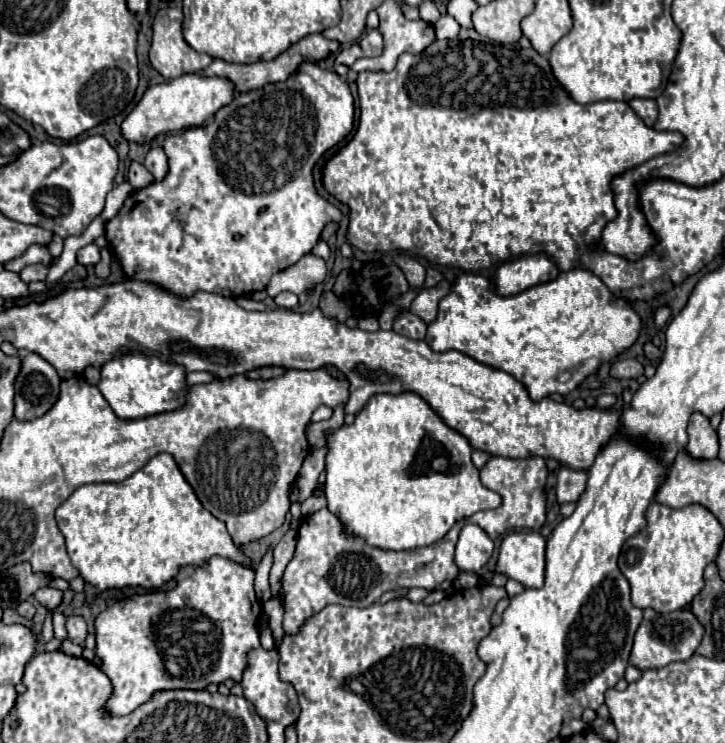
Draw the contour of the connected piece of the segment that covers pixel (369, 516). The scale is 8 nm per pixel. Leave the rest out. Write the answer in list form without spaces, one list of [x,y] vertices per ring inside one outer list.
[[[413,392],[399,396],[375,394],[355,416],[355,422],[331,432],[327,442],[331,446],[325,466],[327,508],[347,524],[349,532],[363,536],[371,546],[387,550],[427,546],[441,540],[457,520],[501,504],[501,496],[479,482],[479,470],[471,462],[473,448],[469,440],[449,428],[437,412]]]

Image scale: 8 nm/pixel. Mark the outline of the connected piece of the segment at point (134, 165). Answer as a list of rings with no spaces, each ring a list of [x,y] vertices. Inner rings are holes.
[[[131,162],[131,166],[129,166],[129,182],[131,182],[131,186],[135,188],[135,190],[139,190],[139,188],[145,188],[145,186],[149,186],[149,184],[153,184],[155,182],[155,178],[151,176],[151,172],[143,166],[143,164],[139,164],[139,162]]]

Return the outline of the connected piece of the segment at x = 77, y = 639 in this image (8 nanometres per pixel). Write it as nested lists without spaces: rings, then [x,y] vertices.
[[[69,616],[65,628],[67,628],[67,634],[69,634],[71,642],[75,642],[75,644],[85,642],[85,638],[87,638],[87,622],[83,620],[83,616]]]

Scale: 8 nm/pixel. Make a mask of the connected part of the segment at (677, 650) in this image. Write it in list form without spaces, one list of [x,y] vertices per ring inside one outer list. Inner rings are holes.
[[[647,608],[643,612],[643,622],[635,634],[635,644],[633,644],[633,652],[631,652],[631,664],[635,664],[641,670],[649,670],[649,668],[661,668],[667,666],[669,662],[675,660],[689,660],[697,646],[703,640],[703,626],[699,622],[699,618],[689,610],[675,610],[675,612],[657,612],[653,608]],[[675,624],[683,624],[683,632],[681,636],[675,636]]]

